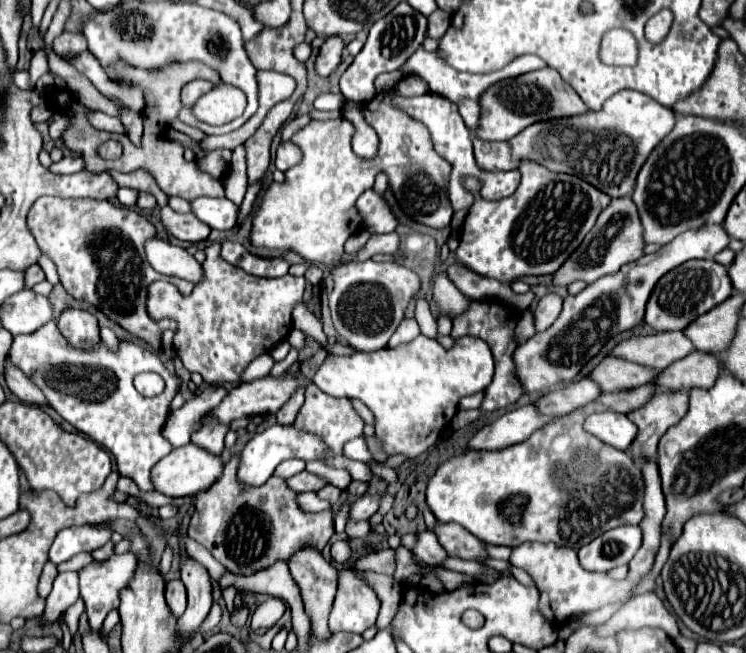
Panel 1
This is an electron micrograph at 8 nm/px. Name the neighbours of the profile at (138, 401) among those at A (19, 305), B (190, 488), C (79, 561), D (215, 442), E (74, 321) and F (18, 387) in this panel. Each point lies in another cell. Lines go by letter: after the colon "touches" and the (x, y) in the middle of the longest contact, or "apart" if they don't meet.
A: touches (36, 330)
B: touches (154, 466)
C: apart
D: apart
E: touches (71, 343)
F: touches (28, 379)

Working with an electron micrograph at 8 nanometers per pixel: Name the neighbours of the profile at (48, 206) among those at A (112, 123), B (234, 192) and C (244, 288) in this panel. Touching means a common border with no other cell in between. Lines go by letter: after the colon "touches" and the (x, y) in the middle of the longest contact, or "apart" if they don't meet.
A: apart
B: apart
C: touches (166, 316)

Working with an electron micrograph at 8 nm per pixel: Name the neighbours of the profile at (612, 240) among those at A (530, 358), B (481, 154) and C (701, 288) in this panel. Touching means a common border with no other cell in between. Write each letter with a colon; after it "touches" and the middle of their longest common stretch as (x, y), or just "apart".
A: touches (617, 271)
B: touches (620, 197)
C: apart

